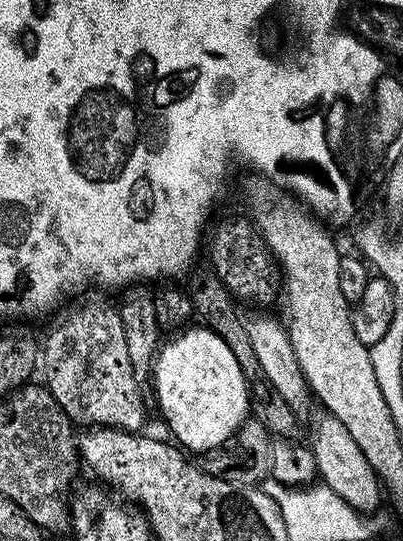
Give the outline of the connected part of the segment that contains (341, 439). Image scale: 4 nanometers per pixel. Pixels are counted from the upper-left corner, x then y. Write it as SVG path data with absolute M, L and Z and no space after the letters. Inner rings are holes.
M323 411L320 414L315 421L311 441L309 440L311 454L315 456L317 463L318 480L331 489L333 495L349 503L349 507L364 515L371 515L379 505L379 493L381 497L379 477L373 471L373 467L369 467L369 459L365 459L361 447L357 447L353 435L349 435L345 423L341 423L341 419L337 419L332 413Z

